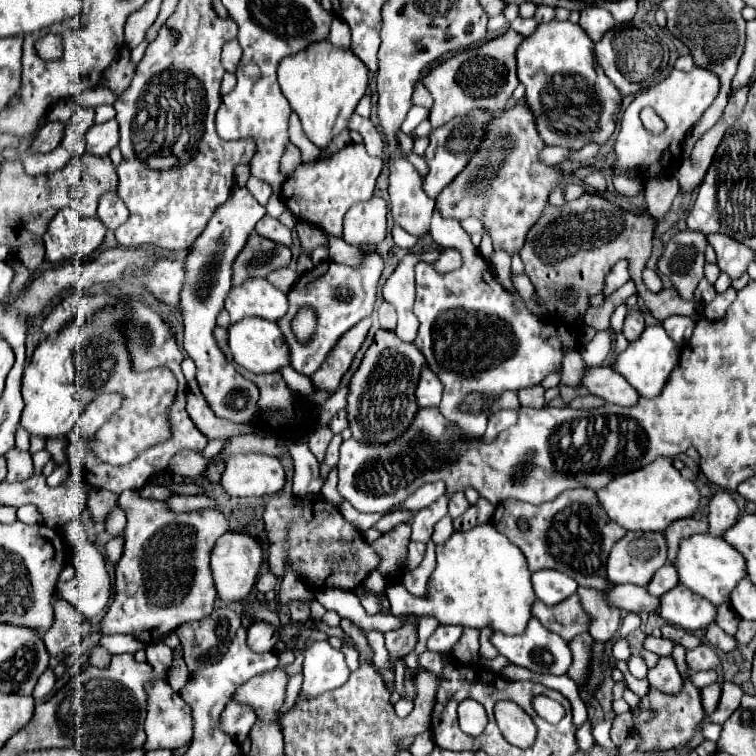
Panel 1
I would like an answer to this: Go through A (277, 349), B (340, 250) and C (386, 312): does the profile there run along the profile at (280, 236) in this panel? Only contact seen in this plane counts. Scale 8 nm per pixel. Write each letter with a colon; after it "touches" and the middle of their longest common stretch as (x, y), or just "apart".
A: apart
B: apart
C: apart

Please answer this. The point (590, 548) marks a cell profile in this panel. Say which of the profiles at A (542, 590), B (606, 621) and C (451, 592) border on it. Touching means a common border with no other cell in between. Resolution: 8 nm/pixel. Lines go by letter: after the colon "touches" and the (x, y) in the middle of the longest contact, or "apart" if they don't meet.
A: touches (560, 572)
B: touches (591, 587)
C: touches (514, 544)

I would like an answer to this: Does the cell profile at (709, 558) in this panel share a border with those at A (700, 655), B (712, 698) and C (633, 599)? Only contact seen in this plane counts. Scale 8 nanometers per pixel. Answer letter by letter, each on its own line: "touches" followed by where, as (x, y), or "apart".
A: apart
B: apart
C: apart

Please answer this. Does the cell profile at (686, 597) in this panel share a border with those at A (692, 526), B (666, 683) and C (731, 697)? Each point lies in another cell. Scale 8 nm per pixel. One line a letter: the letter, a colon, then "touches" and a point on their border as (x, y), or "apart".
A: apart
B: apart
C: apart

